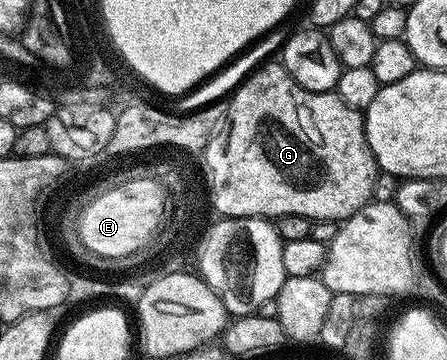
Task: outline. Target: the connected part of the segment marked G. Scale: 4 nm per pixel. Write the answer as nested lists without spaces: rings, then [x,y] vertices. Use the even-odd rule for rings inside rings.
[[[264,62],[246,80],[242,81],[230,93],[230,96],[231,100],[226,101],[226,119],[223,120],[221,127],[212,133],[208,143],[204,145],[201,169],[201,176],[205,181],[210,207],[212,209],[215,207],[219,211],[218,215],[220,217],[258,216],[260,218],[276,218],[275,216],[304,216],[307,222],[342,222],[357,210],[361,210],[366,204],[372,203],[375,195],[377,165],[375,156],[371,153],[371,147],[367,141],[365,116],[360,109],[346,104],[340,98],[338,91],[314,92],[313,90],[305,90],[291,77],[289,70],[285,70],[282,62]]]

